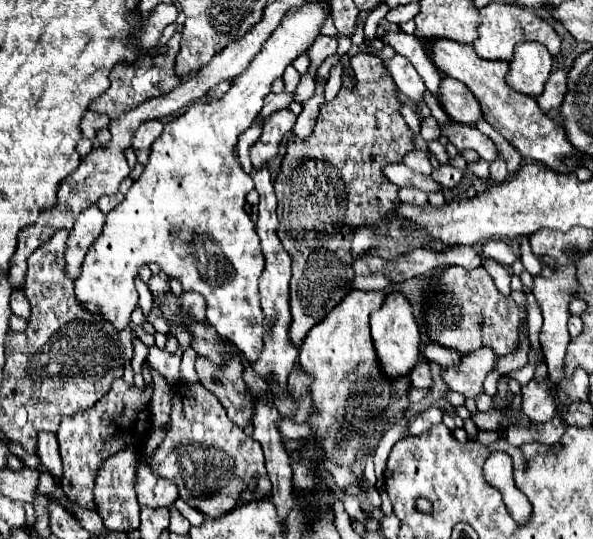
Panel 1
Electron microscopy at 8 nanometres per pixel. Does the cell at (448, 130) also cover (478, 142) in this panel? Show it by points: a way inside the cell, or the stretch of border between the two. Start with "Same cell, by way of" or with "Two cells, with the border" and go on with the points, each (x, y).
Same cell, by way of (458, 130)

